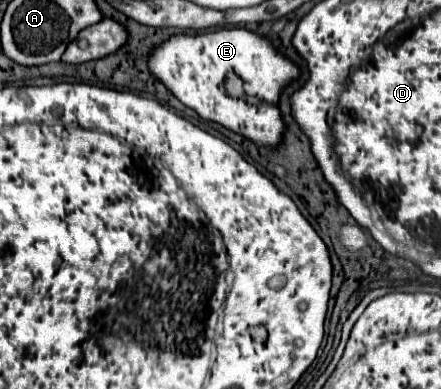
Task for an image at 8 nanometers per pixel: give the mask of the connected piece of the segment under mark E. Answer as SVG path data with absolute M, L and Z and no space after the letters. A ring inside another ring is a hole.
M231 28L231 30L215 30L215 32L207 32L207 34L195 34L195 36L171 36L167 42L163 42L161 46L157 46L149 58L149 68L151 72L189 108L193 108L201 118L205 120L213 120L219 122L221 126L253 140L259 146L277 146L283 138L285 132L285 124L281 120L279 108L277 108L277 98L281 88L291 80L299 76L299 68L295 64L291 64L289 60L283 58L283 54L279 54L269 40L243 30L243 28ZM235 72L241 80L243 80L243 96L241 98L233 98L227 88L225 88L225 80L227 74Z

